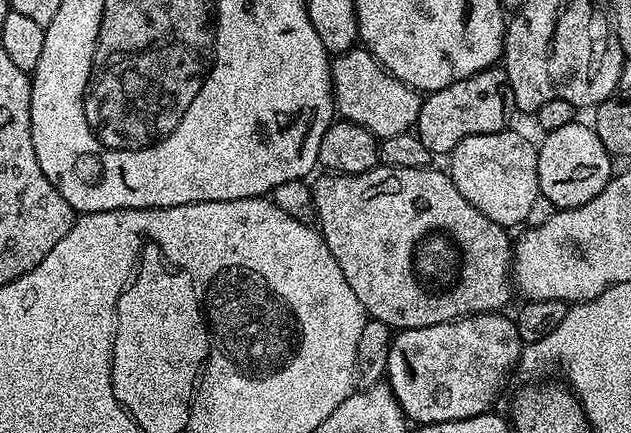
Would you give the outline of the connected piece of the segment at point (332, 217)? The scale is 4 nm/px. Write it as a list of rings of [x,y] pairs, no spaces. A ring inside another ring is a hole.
[[[383,163],[375,165],[370,171],[365,173],[337,173],[335,175],[320,175],[317,181],[314,181],[312,185],[312,194],[314,195],[314,207],[316,208],[316,221],[318,222],[318,228],[324,235],[324,242],[326,247],[330,247],[330,255],[334,255],[334,259],[338,259],[338,267],[342,267],[342,275],[346,275],[346,283],[350,283],[350,287],[354,290],[354,295],[358,295],[358,303],[362,303],[364,312],[368,314],[369,318],[373,321],[381,321],[386,323],[389,329],[393,331],[399,331],[402,329],[421,329],[422,327],[430,327],[431,325],[437,325],[438,323],[446,323],[447,321],[459,321],[462,317],[469,317],[475,313],[498,313],[507,310],[508,300],[511,299],[512,293],[514,297],[514,281],[510,276],[510,270],[512,262],[514,260],[514,241],[510,236],[508,238],[509,230],[505,226],[494,223],[490,219],[486,219],[486,215],[482,215],[482,211],[478,211],[478,207],[474,207],[466,198],[462,195],[462,191],[458,191],[458,187],[454,187],[451,176],[447,172],[444,173],[437,167],[421,167],[415,169],[409,165],[385,165]]]

